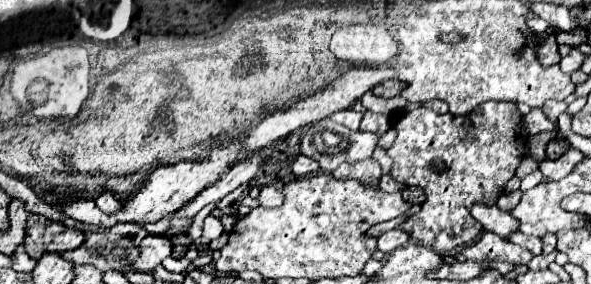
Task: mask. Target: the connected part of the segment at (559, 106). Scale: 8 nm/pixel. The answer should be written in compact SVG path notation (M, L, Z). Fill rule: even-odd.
M547 101L545 107L543 107L543 111L545 111L545 115L555 123L557 117L567 111L567 103L565 103L565 101Z

